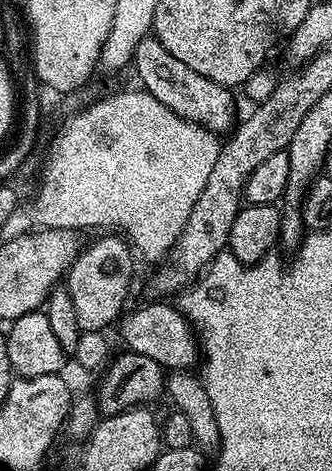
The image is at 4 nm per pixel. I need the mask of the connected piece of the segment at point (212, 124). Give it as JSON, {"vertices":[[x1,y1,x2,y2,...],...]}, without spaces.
{"vertices":[[147,37,136,45,132,71,138,74,141,90,146,91,160,105,168,105,172,113,184,117,193,123,199,123,200,126,208,128,215,133,229,132,235,126,234,119,234,95,235,92,229,87,220,85,216,81,208,81,208,77,200,77,200,73,195,73,184,65,184,61,176,61,164,45,153,37]]}

